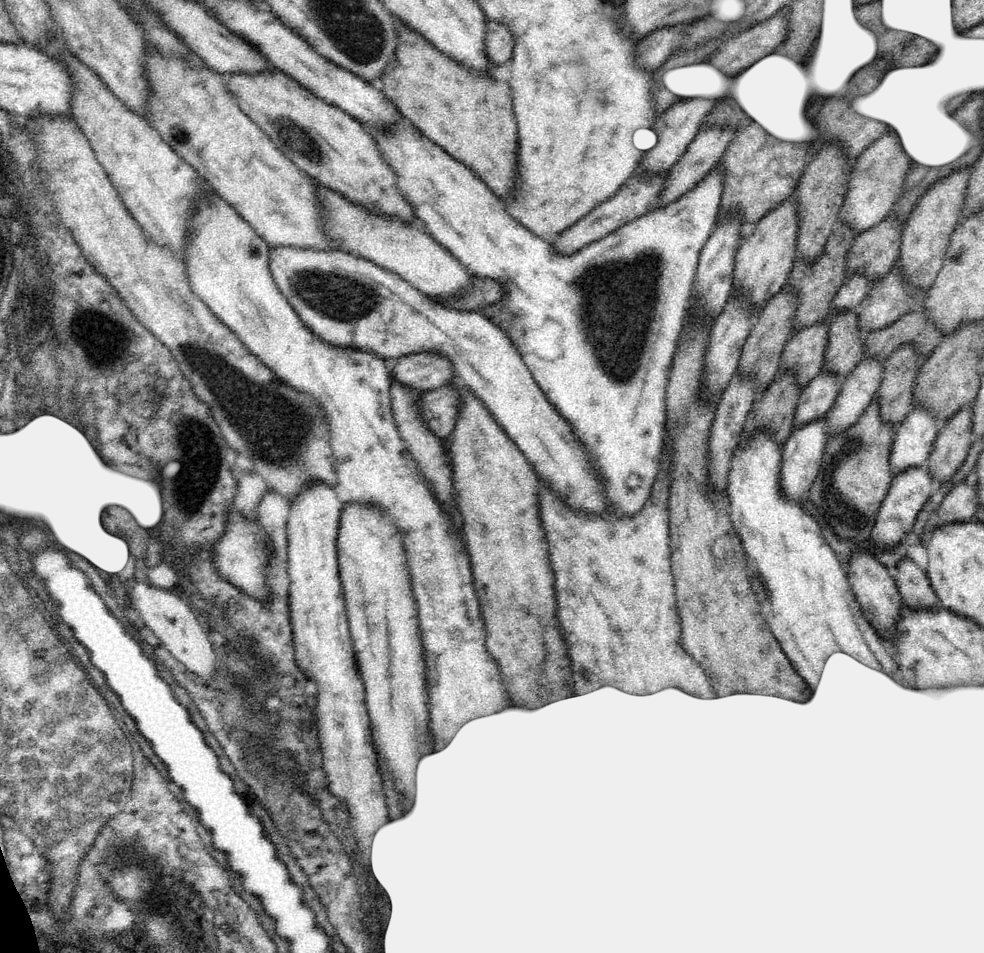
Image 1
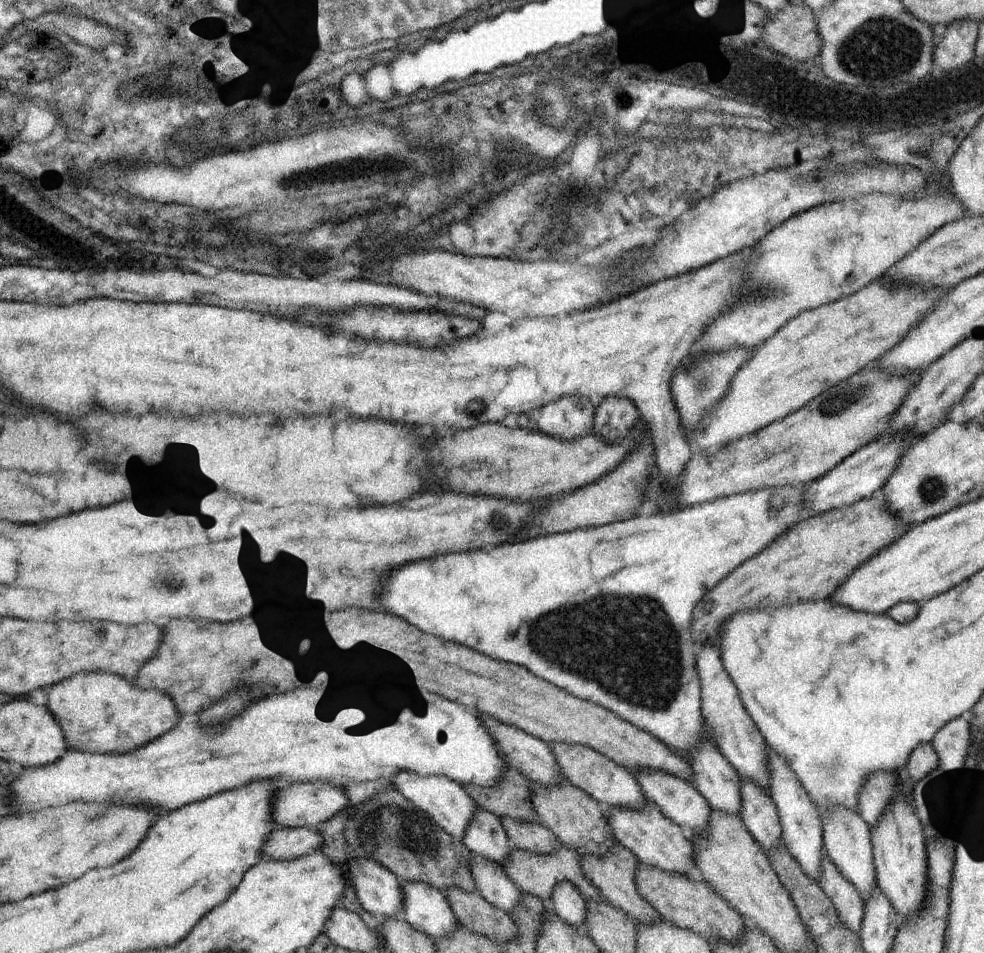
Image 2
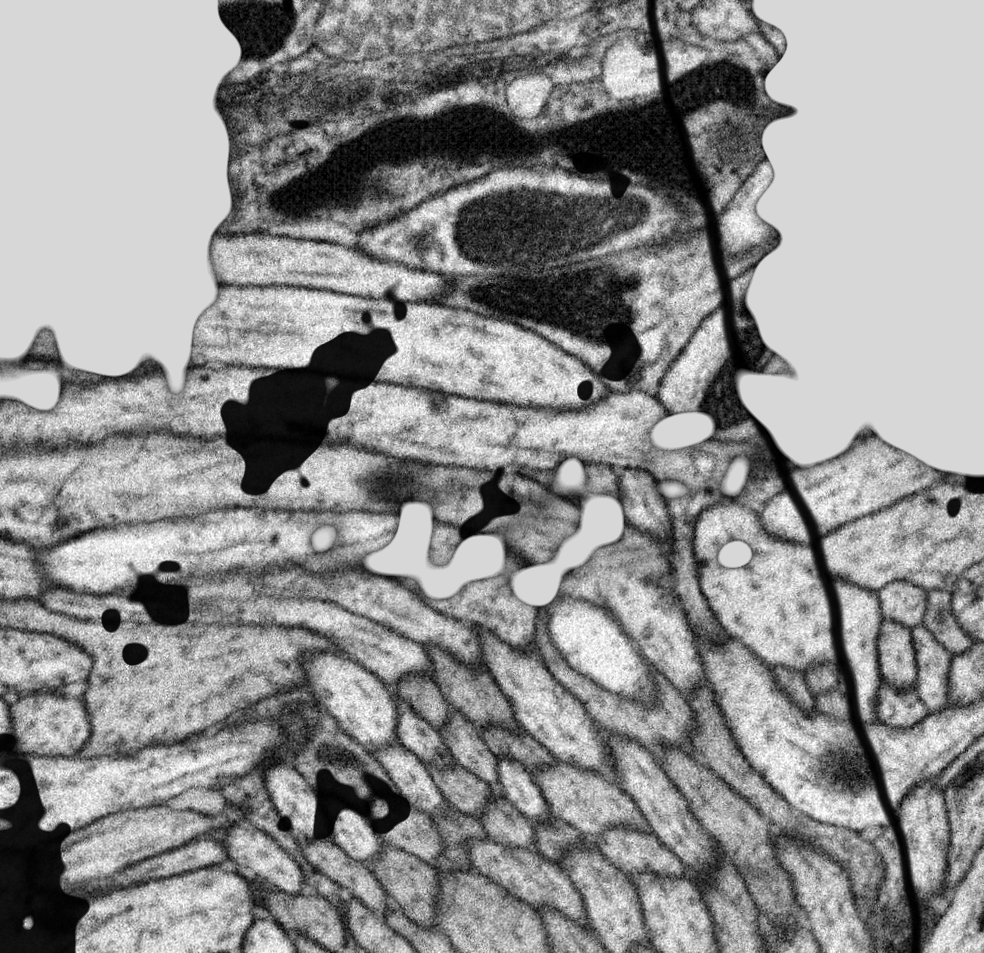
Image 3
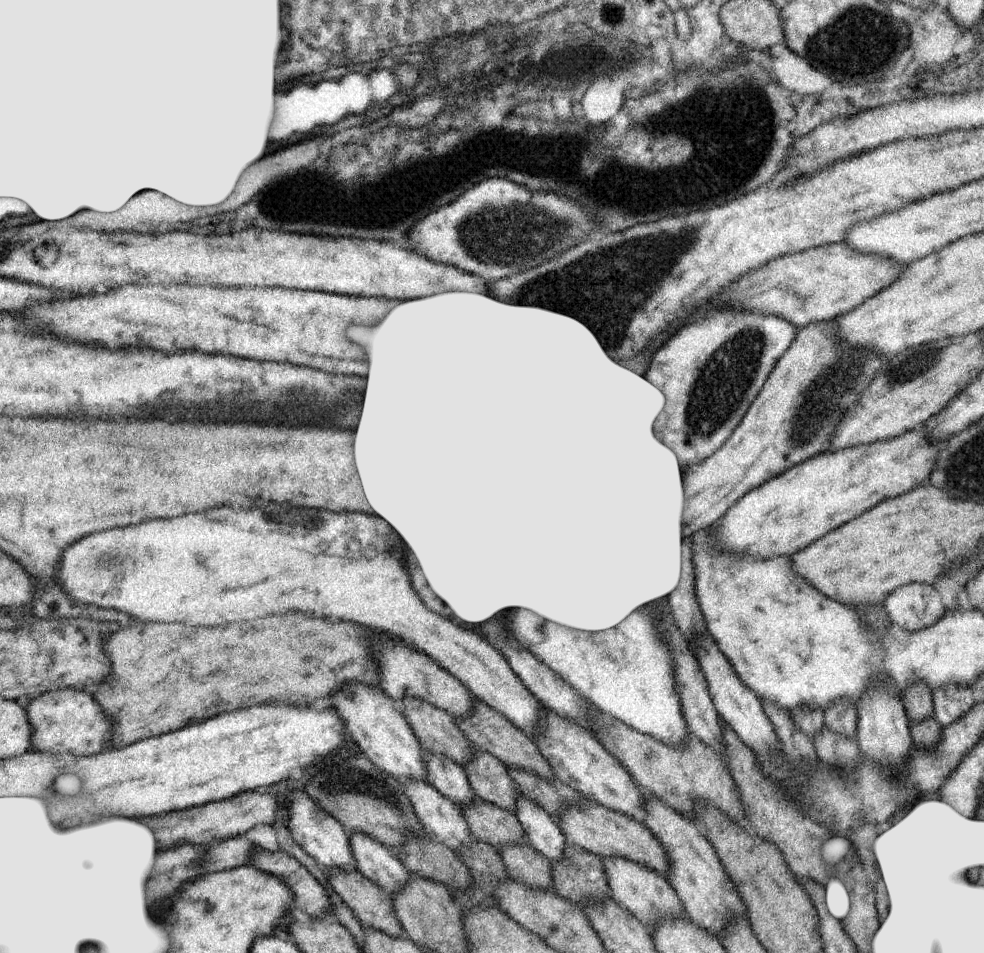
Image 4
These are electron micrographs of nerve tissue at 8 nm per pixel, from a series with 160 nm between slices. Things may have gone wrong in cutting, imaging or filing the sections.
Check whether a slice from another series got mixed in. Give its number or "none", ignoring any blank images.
none

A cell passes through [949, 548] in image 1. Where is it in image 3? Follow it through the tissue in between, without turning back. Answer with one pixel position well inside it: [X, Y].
[182, 937]

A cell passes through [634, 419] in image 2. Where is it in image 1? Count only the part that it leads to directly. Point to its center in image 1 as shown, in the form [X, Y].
[425, 371]

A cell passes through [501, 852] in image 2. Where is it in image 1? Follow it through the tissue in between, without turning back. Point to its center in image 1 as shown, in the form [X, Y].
[815, 399]

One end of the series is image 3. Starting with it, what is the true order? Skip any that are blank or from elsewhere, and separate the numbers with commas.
3, 4, 1, 2

